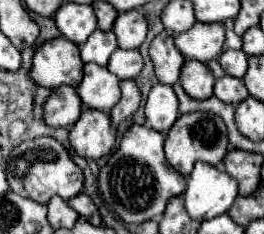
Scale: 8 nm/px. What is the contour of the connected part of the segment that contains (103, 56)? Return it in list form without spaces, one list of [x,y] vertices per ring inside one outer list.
[[[94,30],[90,34],[90,40],[80,44],[80,58],[82,62],[96,62],[100,66],[106,66],[110,54],[116,50],[116,40],[112,32]]]

